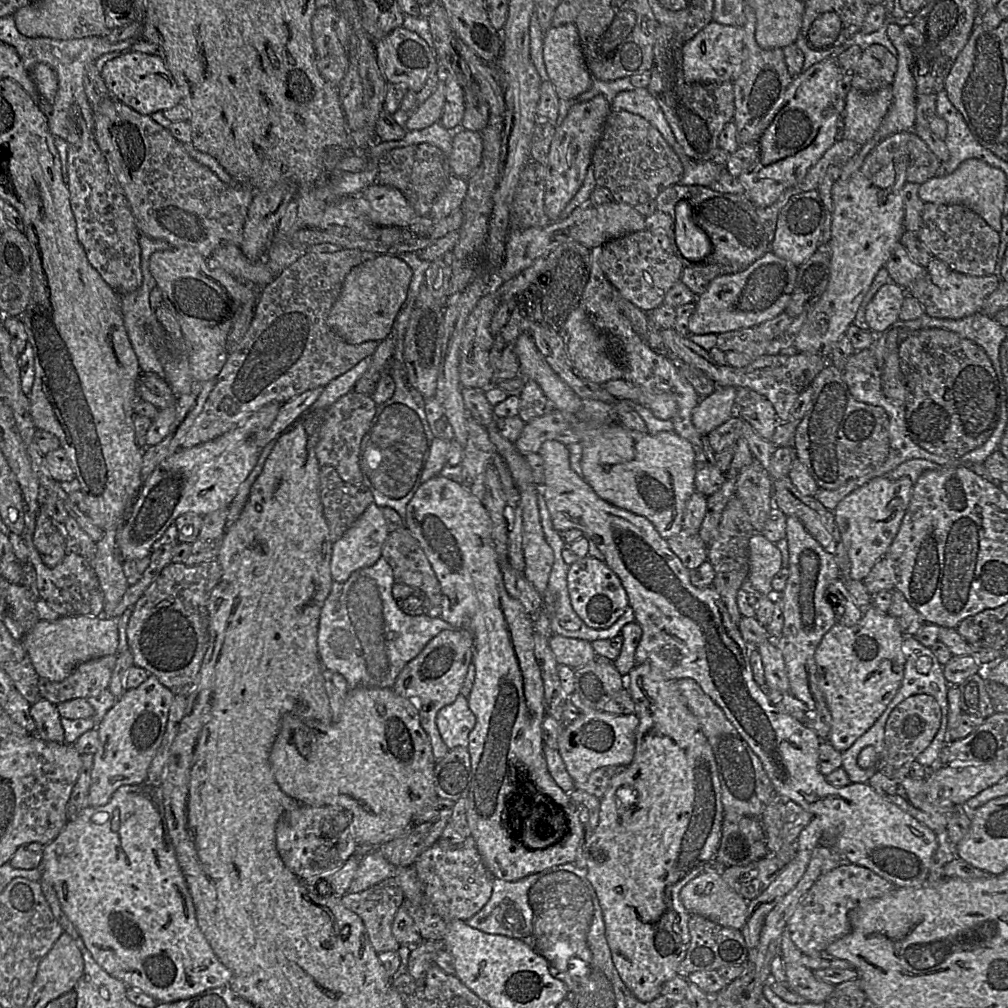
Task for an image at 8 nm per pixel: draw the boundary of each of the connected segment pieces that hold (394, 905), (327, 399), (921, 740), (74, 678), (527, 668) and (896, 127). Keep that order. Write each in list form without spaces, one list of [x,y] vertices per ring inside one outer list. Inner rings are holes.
[[[394,877],[387,878],[361,892],[347,892],[340,897],[340,900],[346,908],[361,918],[368,939],[378,954],[387,951],[397,951],[401,947],[392,934],[392,923],[406,898],[403,889]]]
[[[372,356],[363,359],[346,373],[331,380],[324,386],[322,394],[312,405],[311,409],[327,409],[339,398],[353,391],[358,379],[372,364]]]
[[[912,695],[895,706],[884,726],[884,749],[879,761],[878,772],[890,779],[908,777],[911,765],[931,744],[940,727],[940,722],[940,706],[930,695]]]
[[[116,654],[92,658],[78,664],[64,680],[58,682],[40,678],[40,695],[54,705],[75,698],[97,696],[109,687],[116,660]]]
[[[438,475],[424,482],[415,492],[414,496],[407,504],[406,513],[403,517],[403,524],[418,541],[437,577],[437,580],[439,581],[442,593],[440,619],[448,622],[453,628],[468,630],[473,637],[474,653],[472,665],[475,668],[475,680],[467,697],[467,701],[469,709],[476,718],[476,722],[468,737],[467,749],[471,759],[471,779],[465,798],[467,800],[467,823],[471,835],[475,840],[475,848],[479,852],[483,862],[492,875],[495,878],[505,881],[516,881],[553,866],[575,863],[577,859],[580,859],[582,845],[585,839],[583,836],[579,839],[579,836],[573,834],[573,832],[565,832],[565,821],[570,820],[570,815],[572,813],[576,813],[578,816],[577,807],[582,805],[575,803],[555,783],[547,768],[542,739],[542,723],[546,716],[544,709],[544,681],[534,654],[534,615],[526,612],[521,602],[507,592],[504,584],[503,560],[507,558],[506,522],[494,524],[488,511],[481,503],[481,500],[471,494],[462,484]],[[550,802],[556,805],[561,805],[563,807],[564,815],[555,815],[553,818],[550,818]]]
[[[888,21],[886,33],[897,49],[898,68],[891,85],[892,103],[872,140],[874,147],[885,138],[899,132],[913,132],[916,124],[917,92],[910,70],[911,51],[904,38],[903,27]]]

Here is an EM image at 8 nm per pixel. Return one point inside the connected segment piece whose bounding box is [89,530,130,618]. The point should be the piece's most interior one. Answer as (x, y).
(107, 563)

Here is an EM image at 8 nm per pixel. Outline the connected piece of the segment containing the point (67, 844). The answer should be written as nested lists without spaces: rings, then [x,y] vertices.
[[[148,782],[121,786],[106,805],[88,806],[74,815],[61,833],[44,846],[43,858],[39,867],[42,879],[39,882],[48,882],[54,888],[62,911],[73,924],[85,947],[101,968],[109,975],[121,980],[128,988],[140,990],[150,995],[158,1003],[170,1003],[191,998],[209,989],[228,987],[232,973],[216,957],[198,926],[190,891],[166,835],[163,812],[161,813],[160,791],[156,786]]]

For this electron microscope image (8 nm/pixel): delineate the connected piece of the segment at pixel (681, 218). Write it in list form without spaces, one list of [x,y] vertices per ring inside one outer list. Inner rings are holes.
[[[681,201],[676,207],[675,242],[682,255],[693,263],[704,262],[712,253],[706,233],[695,223],[690,205]]]

